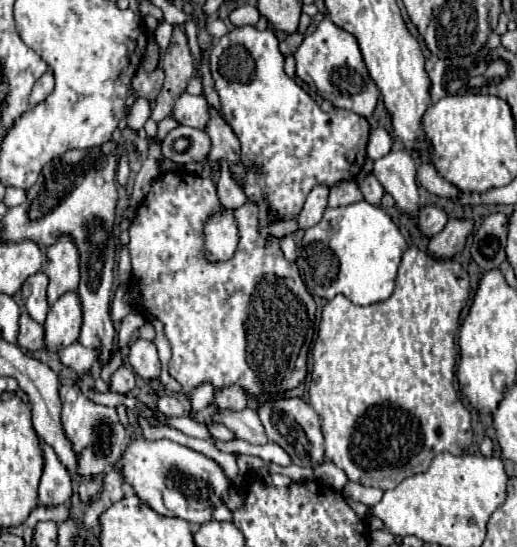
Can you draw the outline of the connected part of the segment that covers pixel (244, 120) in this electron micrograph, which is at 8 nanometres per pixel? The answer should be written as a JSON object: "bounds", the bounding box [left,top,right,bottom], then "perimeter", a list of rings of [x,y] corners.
{"bounds":[209,25,369,219],"perimeter":[[[249,25],[235,27],[209,49],[209,69],[221,99],[221,113],[241,141],[239,159],[245,167],[241,189],[247,195],[247,201],[257,203],[265,199],[267,209],[275,219],[297,219],[305,197],[313,187],[333,187],[343,179],[351,181],[357,177],[367,159],[365,145],[369,139],[369,123],[365,117],[347,109],[335,107],[329,113],[321,111],[315,99],[283,71],[283,61],[275,33],[271,29],[257,31]]]}

